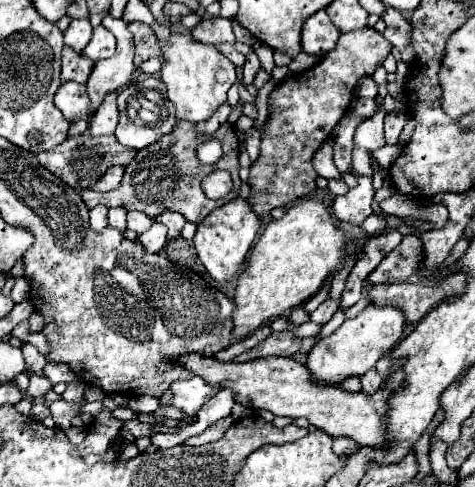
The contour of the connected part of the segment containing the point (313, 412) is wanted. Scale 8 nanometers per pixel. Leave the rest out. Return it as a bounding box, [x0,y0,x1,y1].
[173,354,405,448]

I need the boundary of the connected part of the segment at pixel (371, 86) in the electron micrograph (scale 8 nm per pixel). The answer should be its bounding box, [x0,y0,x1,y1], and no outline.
[359,76,379,100]

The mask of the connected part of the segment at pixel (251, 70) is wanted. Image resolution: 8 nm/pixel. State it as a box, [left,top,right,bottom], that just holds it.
[243,52,261,86]

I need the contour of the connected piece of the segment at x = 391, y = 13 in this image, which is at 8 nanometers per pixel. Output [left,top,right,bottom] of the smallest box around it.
[381,8,411,50]

